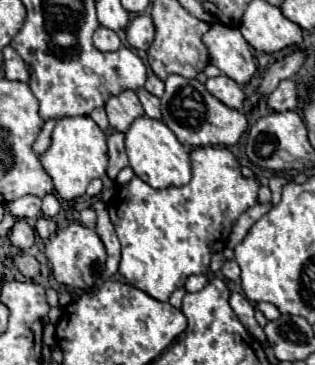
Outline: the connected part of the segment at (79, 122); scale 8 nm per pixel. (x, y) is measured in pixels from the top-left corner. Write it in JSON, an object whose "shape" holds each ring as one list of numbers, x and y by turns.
{"shape":[[64,117,56,121,56,129,52,133,50,149,40,157,42,167,54,181,56,193,66,199,78,199,86,193,86,187,92,179,104,177,108,167,108,151,106,151,106,135,96,125,92,117]]}

